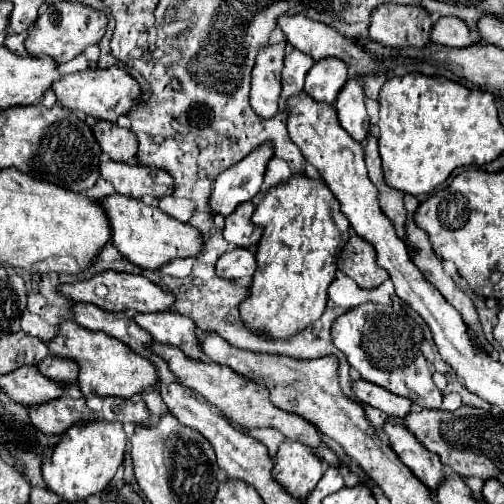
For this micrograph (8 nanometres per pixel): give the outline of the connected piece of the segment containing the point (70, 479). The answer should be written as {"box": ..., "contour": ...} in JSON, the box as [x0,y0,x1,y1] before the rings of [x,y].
{"box":[42,423,128,501],"contour":[[[78,423],[70,427],[60,443],[52,449],[52,455],[44,459],[42,473],[46,487],[62,501],[84,501],[90,495],[98,495],[108,489],[118,467],[124,461],[128,437],[122,423]]]}

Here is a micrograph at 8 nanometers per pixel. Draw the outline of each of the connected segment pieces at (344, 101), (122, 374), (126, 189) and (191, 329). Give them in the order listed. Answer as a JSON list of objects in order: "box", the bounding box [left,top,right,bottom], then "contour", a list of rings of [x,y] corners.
[{"box":[334,77,370,141],"contour":[[[350,77],[338,93],[338,101],[334,103],[340,125],[348,131],[348,135],[356,141],[364,141],[370,129],[370,117],[364,105],[364,89],[358,77]]]},{"box":[46,321,158,397],"contour":[[[66,321],[60,325],[58,335],[46,343],[50,353],[64,359],[74,359],[80,365],[80,377],[78,387],[84,397],[132,397],[142,393],[146,387],[152,387],[158,383],[158,371],[154,369],[154,363],[144,359],[142,355],[134,353],[128,345],[122,341],[116,341],[108,337],[106,333],[94,333],[88,331],[74,321]]]},{"box":[100,161,174,199],"contour":[[[134,161],[130,163],[102,163],[100,175],[114,185],[114,189],[132,199],[142,199],[144,195],[150,197],[166,197],[174,191],[174,179],[164,169],[158,167],[146,167],[138,165]]]},{"box":[134,313,204,357],"contour":[[[136,313],[134,321],[150,333],[150,337],[158,343],[168,343],[182,349],[188,357],[204,357],[198,345],[194,321],[174,313]]]}]

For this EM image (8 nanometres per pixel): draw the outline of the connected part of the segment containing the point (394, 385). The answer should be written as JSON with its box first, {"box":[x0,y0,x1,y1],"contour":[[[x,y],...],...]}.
{"box":[332,303,442,409],"contour":[[[380,303],[358,305],[334,321],[332,339],[362,379],[376,383],[394,395],[412,399],[420,407],[440,409],[442,393],[432,381],[426,357],[420,353],[422,329],[402,309]]]}

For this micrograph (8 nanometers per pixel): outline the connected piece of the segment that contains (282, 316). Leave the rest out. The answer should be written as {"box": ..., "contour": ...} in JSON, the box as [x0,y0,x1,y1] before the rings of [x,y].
{"box":[242,175,350,337],"contour":[[[292,175],[288,181],[270,187],[260,199],[252,221],[264,227],[264,235],[256,249],[258,267],[254,273],[252,293],[242,301],[242,321],[252,331],[266,333],[270,337],[290,337],[324,313],[328,301],[328,285],[332,283],[338,269],[338,255],[350,239],[350,221],[340,211],[340,205],[326,183],[308,175]]]}

